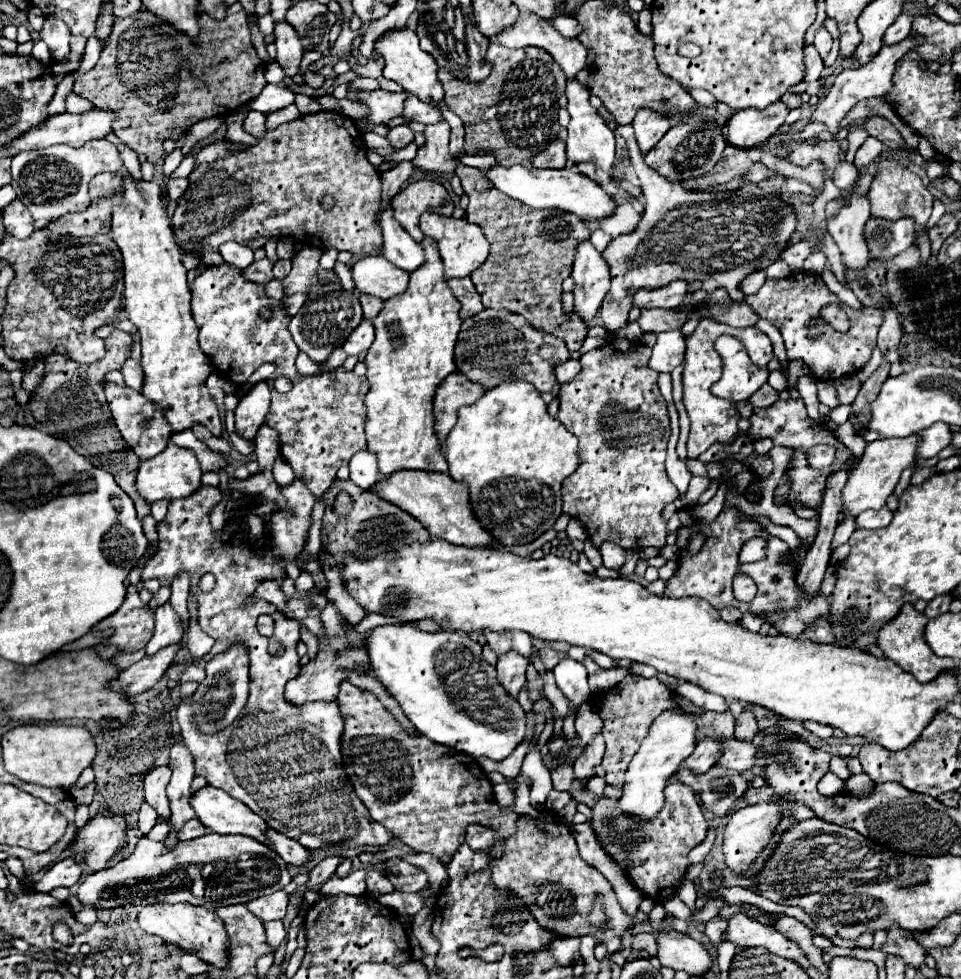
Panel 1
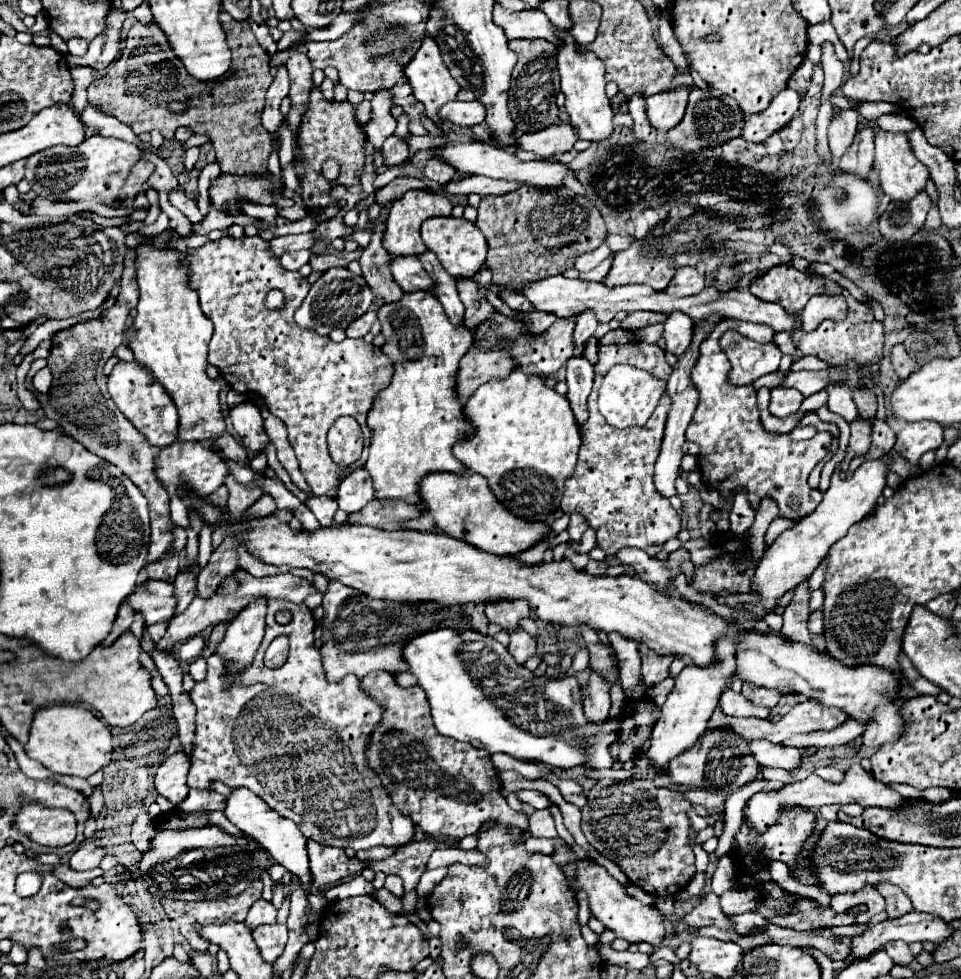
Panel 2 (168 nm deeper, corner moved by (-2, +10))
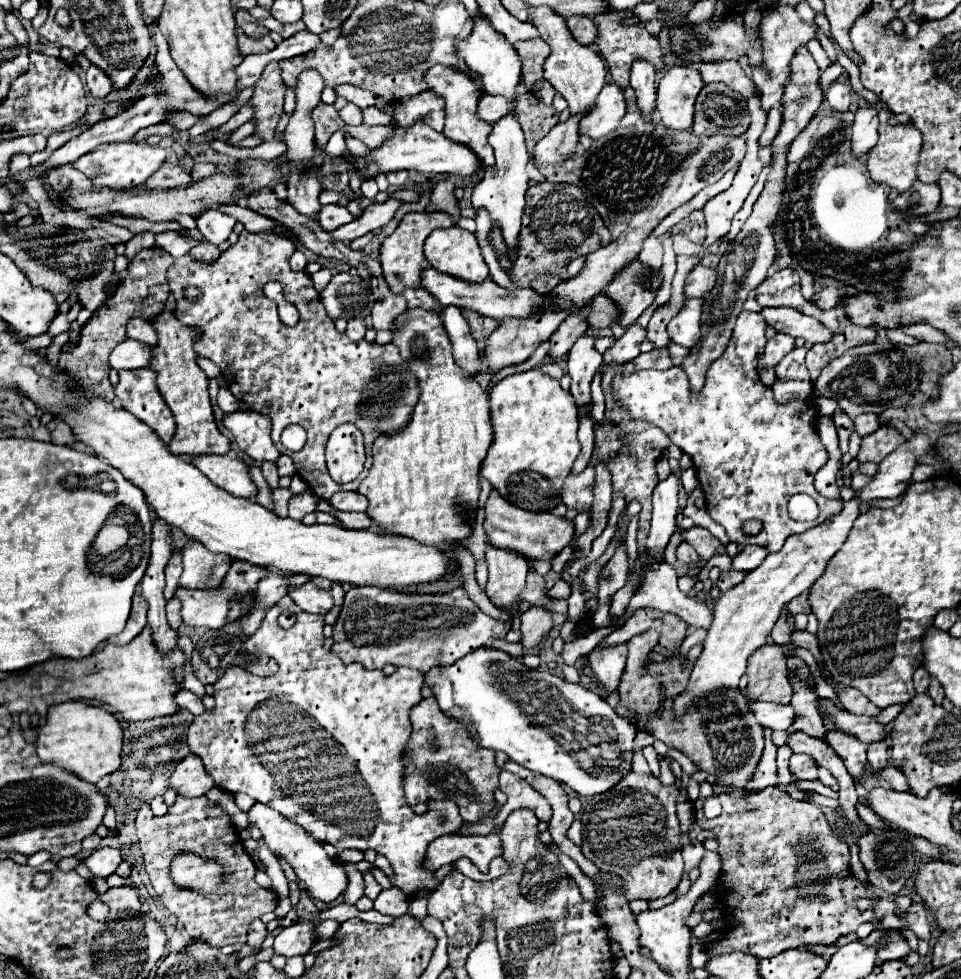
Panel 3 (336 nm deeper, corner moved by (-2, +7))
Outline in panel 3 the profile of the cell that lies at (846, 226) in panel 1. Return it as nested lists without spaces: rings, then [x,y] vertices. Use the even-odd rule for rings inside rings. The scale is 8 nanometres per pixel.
[[[862,106],[856,110],[852,124],[852,152],[864,156],[874,148],[878,140],[878,110],[874,106]]]

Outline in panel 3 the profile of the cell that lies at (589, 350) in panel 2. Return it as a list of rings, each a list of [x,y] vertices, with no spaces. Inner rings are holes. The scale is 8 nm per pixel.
[[[598,371],[598,373],[594,375],[593,381],[591,383],[592,396],[591,415],[598,424],[603,424],[605,412],[605,397],[601,388],[601,378],[602,373]]]

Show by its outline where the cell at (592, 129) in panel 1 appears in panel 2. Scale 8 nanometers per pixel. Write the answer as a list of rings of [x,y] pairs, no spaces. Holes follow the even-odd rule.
[[[568,31],[558,33],[564,41],[564,47],[560,47],[556,61],[558,61],[558,73],[560,73],[560,85],[562,93],[566,95],[566,111],[570,115],[570,123],[574,125],[574,131],[578,139],[602,143],[612,135],[612,107],[610,99],[604,93],[606,79],[604,79],[604,65],[594,57],[594,53],[578,53],[576,41],[568,35]]]

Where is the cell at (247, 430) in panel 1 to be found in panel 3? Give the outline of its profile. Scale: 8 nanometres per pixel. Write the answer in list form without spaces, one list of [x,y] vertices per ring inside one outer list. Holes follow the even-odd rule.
[[[258,412],[226,414],[222,424],[232,432],[238,448],[258,462],[276,462],[280,452],[270,440],[270,418]]]

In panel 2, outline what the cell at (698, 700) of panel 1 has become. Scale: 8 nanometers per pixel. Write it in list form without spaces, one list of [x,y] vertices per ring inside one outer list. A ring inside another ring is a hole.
[[[726,689],[720,695],[720,709],[736,717],[760,717],[760,719],[766,719],[770,713],[770,709],[752,705],[742,693],[734,693],[732,689]]]

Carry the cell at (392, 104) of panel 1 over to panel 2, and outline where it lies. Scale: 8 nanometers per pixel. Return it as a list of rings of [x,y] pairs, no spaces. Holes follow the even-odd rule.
[[[398,83],[390,89],[390,95],[392,95],[392,103],[400,105],[410,115],[410,125],[408,125],[410,133],[412,135],[426,135],[428,131],[420,123],[420,115],[424,113],[424,105],[414,97],[410,85],[408,83]]]

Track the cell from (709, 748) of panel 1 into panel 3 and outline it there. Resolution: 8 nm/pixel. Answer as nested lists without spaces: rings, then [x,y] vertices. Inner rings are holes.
[[[822,700],[826,712],[830,712],[830,718],[838,724],[838,728],[842,728],[842,732],[850,732],[852,736],[858,736],[858,740],[872,744],[876,740],[884,740],[890,734],[886,732],[886,724],[876,722],[876,718],[872,716],[856,716],[850,714],[846,710],[836,708],[830,700]]]

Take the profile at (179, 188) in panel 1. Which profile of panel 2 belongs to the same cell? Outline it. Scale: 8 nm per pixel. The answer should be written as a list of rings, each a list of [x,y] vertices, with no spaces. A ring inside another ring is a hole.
[[[182,187],[170,191],[170,203],[172,203],[176,209],[180,209],[192,223],[200,223],[200,221],[202,221],[202,215],[200,215],[196,203],[184,193]]]

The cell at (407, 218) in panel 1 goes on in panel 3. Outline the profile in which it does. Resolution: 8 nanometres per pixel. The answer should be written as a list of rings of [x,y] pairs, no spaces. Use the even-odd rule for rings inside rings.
[[[414,212],[414,214],[406,214],[402,218],[402,222],[398,224],[396,232],[392,236],[388,236],[380,248],[380,262],[382,262],[382,272],[386,278],[386,284],[390,286],[390,290],[394,294],[402,294],[404,288],[420,288],[422,282],[422,272],[430,268],[428,260],[424,258],[424,242],[430,236],[430,232],[434,232],[436,228],[452,228],[452,220],[450,216],[446,216],[444,212],[436,212],[436,214],[426,214],[426,212]]]

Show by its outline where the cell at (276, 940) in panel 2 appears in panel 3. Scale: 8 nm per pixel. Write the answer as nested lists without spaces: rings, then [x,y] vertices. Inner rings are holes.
[[[294,924],[290,928],[284,928],[274,938],[274,952],[282,954],[286,958],[290,956],[304,956],[310,952],[310,948],[318,942],[316,926],[314,924]]]

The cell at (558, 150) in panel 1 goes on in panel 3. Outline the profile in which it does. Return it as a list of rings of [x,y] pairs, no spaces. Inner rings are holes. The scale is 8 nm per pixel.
[[[606,84],[596,98],[594,110],[580,120],[580,134],[586,134],[594,140],[602,138],[614,128],[618,128],[624,114],[626,114],[624,90],[614,84]]]

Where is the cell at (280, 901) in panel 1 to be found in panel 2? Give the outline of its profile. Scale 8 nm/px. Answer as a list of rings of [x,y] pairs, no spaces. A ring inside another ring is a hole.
[[[258,899],[250,911],[248,911],[248,917],[246,917],[246,925],[248,927],[254,927],[254,925],[264,925],[264,923],[276,923],[276,913],[278,909],[272,905],[272,901],[266,901],[266,899]]]

